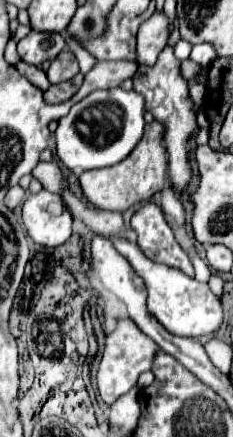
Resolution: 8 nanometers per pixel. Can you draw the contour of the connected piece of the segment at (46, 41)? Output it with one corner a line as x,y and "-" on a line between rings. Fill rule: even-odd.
31,30
19,44
17,52
23,62
41,66
45,60
55,60
57,54
67,46
63,34
57,32
37,32

